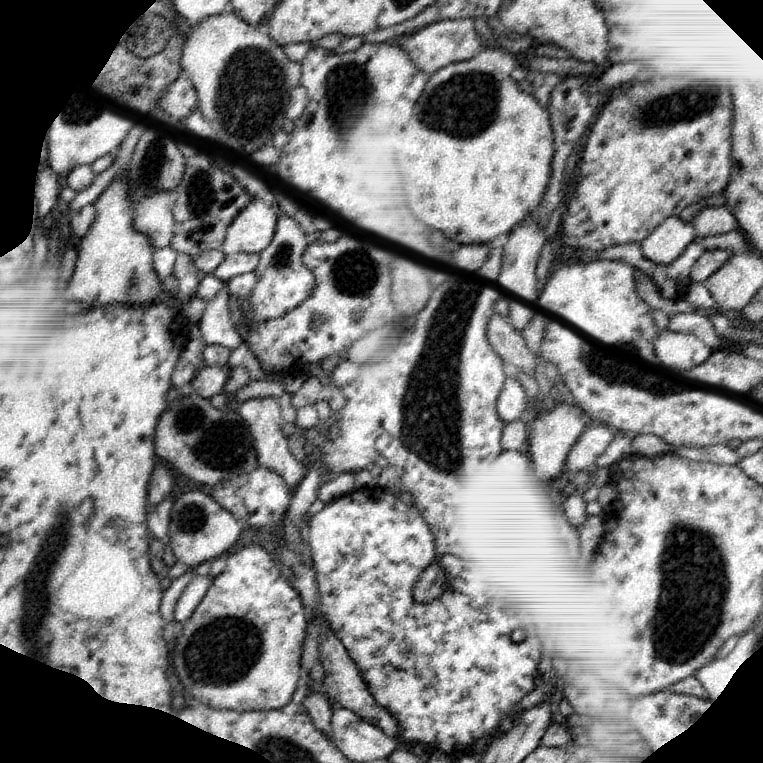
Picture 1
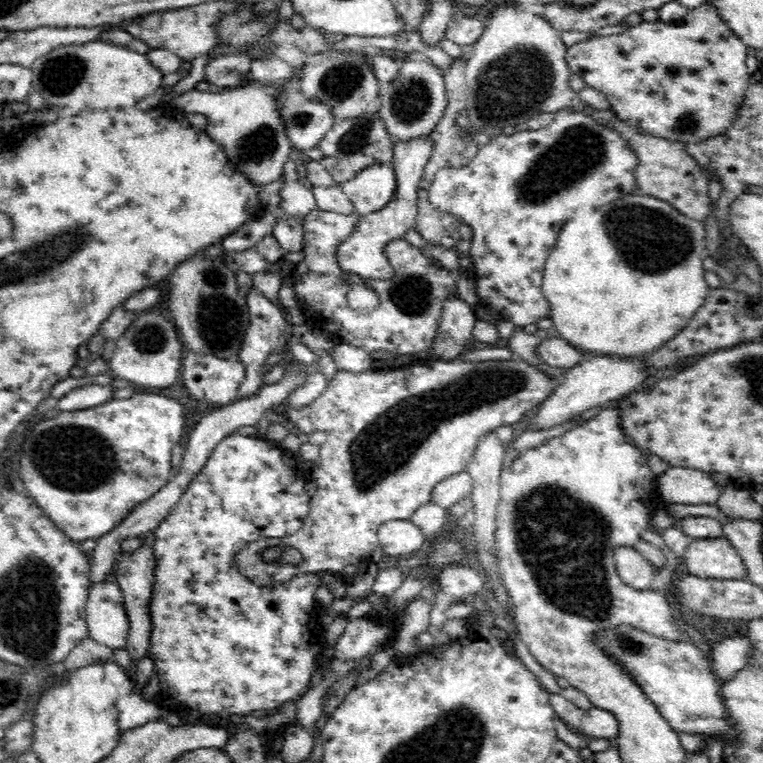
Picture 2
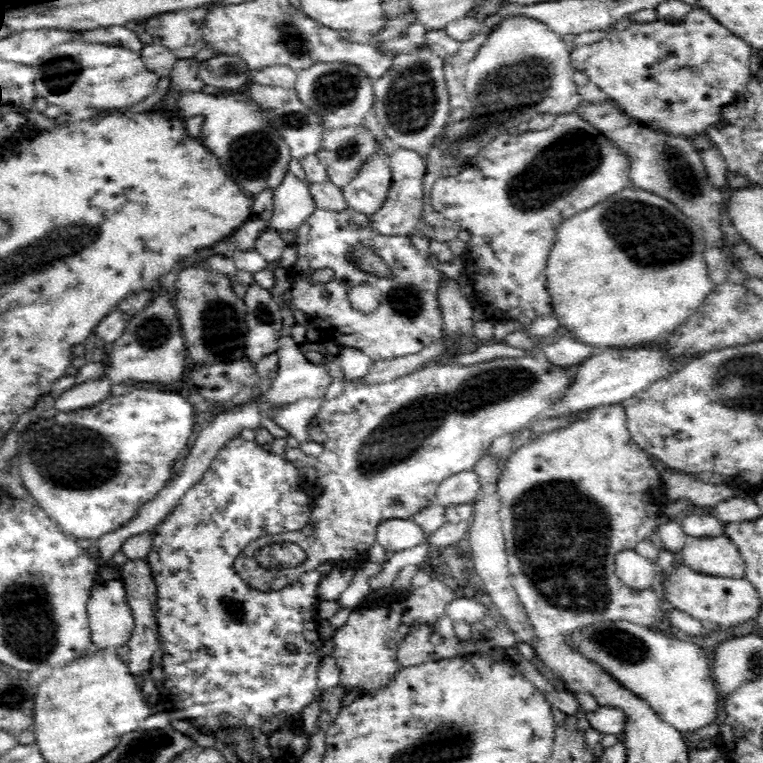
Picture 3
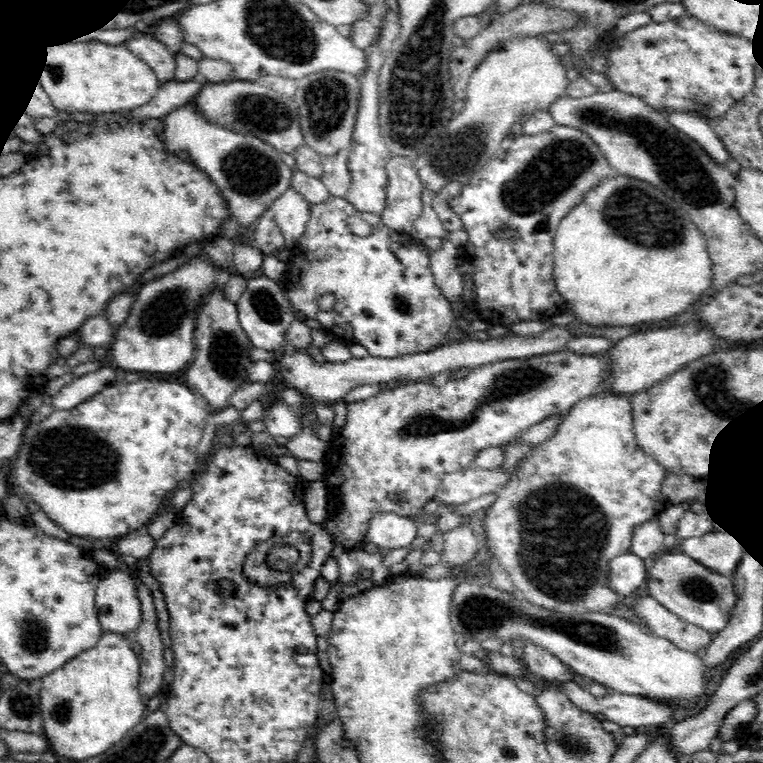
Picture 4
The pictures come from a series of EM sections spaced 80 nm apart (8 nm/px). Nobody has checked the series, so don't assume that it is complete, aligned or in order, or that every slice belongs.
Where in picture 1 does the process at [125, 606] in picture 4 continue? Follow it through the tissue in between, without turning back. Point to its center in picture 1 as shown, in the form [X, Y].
[361, 741]

